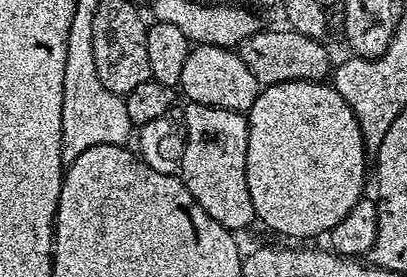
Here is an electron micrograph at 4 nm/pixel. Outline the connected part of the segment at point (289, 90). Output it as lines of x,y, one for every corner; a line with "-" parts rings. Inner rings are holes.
285,81
281,84
264,86
259,92
257,101
253,101
250,111
246,112
246,117
247,128
249,129
249,145
247,146
245,173
249,181
249,197
253,197
253,209
255,210
256,220
260,224
263,222
269,230
276,231
279,235
288,235
291,238
288,240
291,241
311,241
314,235
326,236
333,229
333,225
337,225
337,221
341,221
341,217
345,217
345,213
349,213
349,209
353,209
353,205
357,205
357,201
364,198
363,178
366,175
368,178
369,175
368,166
367,169
365,167
367,150
363,144
361,127
357,125
357,117
353,113
353,109
349,109
345,97
341,97
341,93
337,93
337,89
327,81

